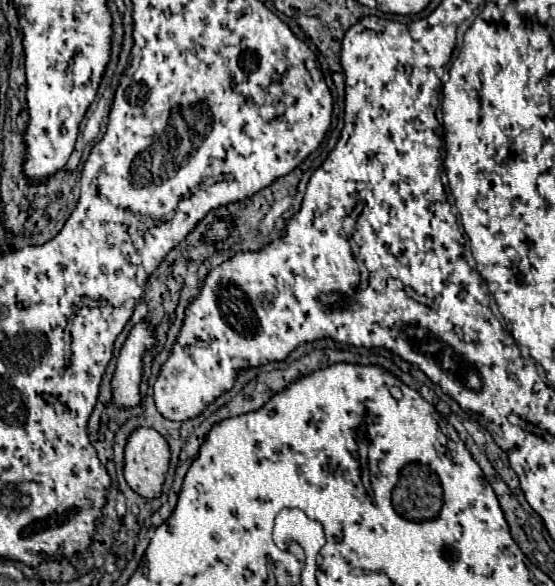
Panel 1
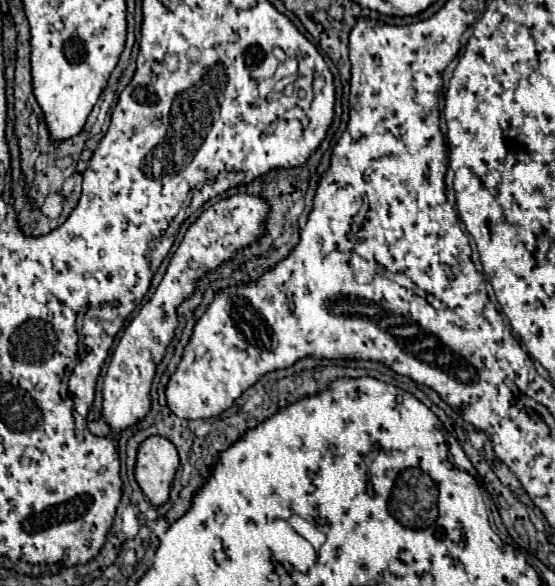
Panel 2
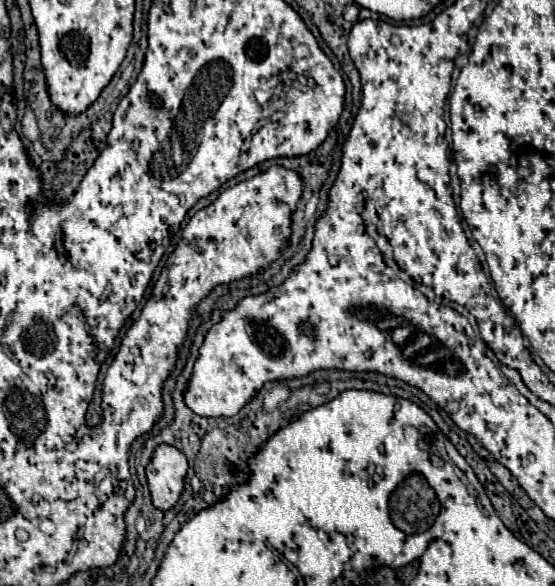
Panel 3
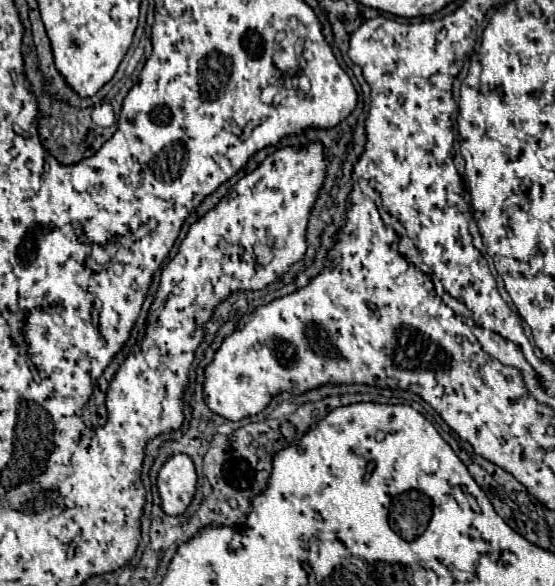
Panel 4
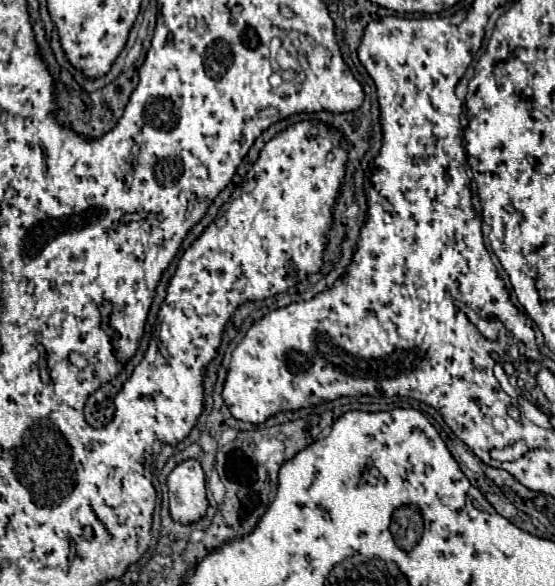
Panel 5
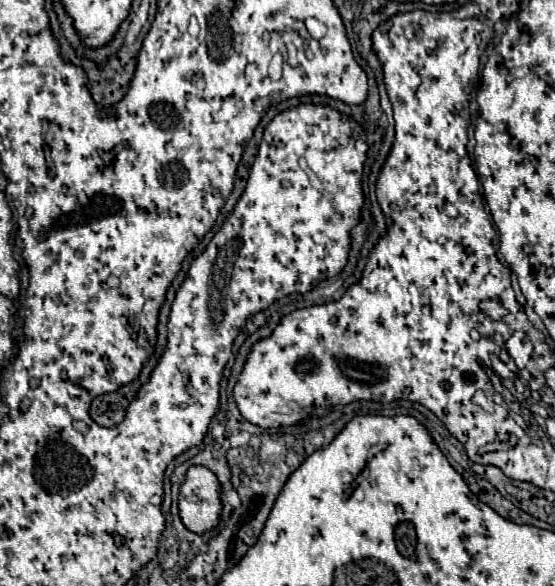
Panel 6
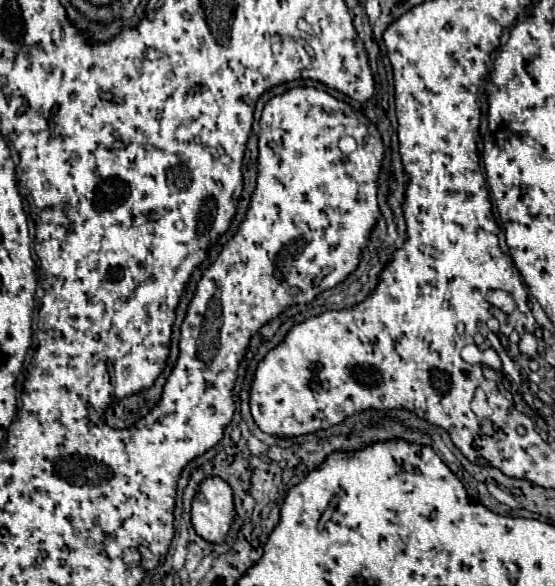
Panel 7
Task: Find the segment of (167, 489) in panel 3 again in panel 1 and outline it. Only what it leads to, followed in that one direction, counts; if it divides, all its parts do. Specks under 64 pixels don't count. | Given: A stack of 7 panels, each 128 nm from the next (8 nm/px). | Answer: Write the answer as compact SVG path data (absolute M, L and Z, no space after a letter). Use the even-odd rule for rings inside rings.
M138 428L126 444L124 478L144 498L158 498L170 466L170 446L152 428Z

